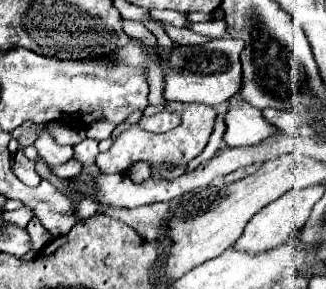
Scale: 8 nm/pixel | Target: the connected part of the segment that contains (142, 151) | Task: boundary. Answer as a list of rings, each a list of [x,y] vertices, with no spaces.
[[[165,102],[165,110],[177,114],[181,118],[181,124],[169,132],[153,134],[139,126],[133,126],[125,134],[121,134],[113,146],[97,156],[97,166],[103,174],[127,174],[133,162],[147,162],[151,168],[151,176],[155,180],[161,180],[161,170],[165,168],[181,168],[187,166],[195,156],[203,152],[203,148],[209,142],[209,136],[213,132],[217,110],[205,104],[185,104],[185,102]]]

